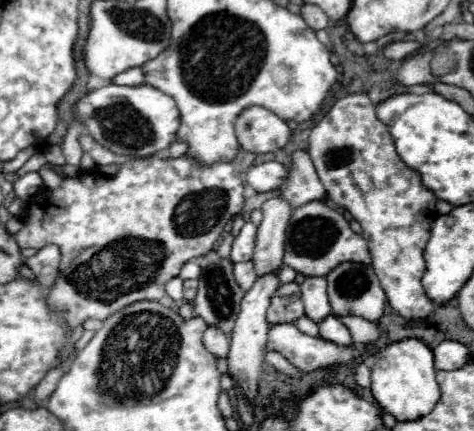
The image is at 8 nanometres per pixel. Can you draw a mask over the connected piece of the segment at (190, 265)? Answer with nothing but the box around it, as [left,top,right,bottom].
[178,260,200,280]

